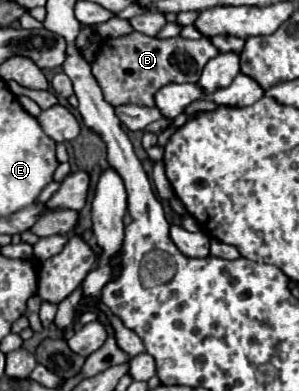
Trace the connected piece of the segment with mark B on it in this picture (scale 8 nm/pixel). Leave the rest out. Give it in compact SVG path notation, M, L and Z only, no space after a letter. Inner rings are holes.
M132 32L128 36L104 40L94 56L92 72L104 92L104 100L110 102L112 106L130 102L152 108L152 98L158 92L158 88L170 82L178 82L178 84L196 82L206 62L216 54L218 50L214 48L214 44L210 44L208 38L184 40L176 36L168 40L158 40L142 32Z

